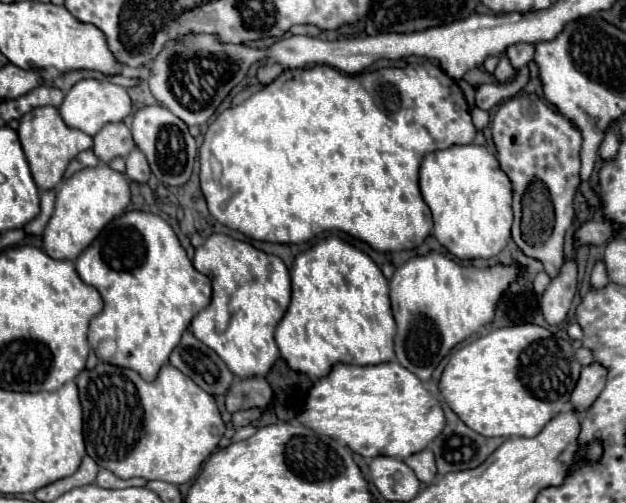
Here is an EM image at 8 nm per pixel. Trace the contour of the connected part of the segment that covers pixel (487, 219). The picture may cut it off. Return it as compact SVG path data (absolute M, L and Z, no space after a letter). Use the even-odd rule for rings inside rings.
M466 144L426 154L420 166L420 192L432 212L436 240L456 258L488 260L508 244L512 184L484 146Z

